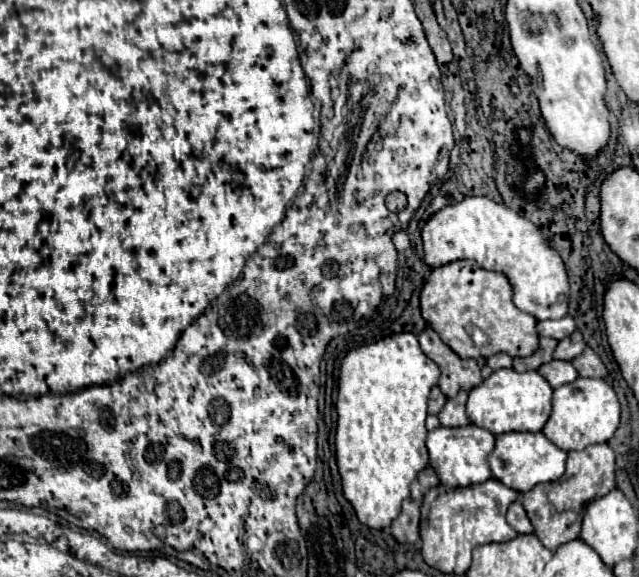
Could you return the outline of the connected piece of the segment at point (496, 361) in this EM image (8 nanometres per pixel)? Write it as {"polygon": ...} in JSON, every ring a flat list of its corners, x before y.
{"polygon":[[497,353,497,355,487,359,487,365,491,369,505,369,505,367,511,367,511,357,505,355,505,353]]}

